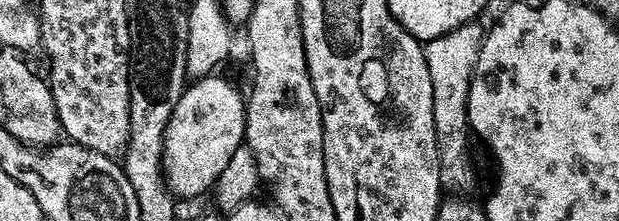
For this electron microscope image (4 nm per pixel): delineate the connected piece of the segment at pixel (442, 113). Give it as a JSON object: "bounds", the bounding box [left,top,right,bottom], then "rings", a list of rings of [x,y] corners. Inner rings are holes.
{"bounds":[425,23,485,190],"rings":[[[479,23],[462,25],[457,31],[436,41],[426,42],[425,59],[429,63],[429,75],[433,75],[434,119],[437,123],[437,139],[441,151],[441,179],[444,190],[463,189],[471,181],[471,161],[467,158],[467,133],[472,132],[467,114],[469,91],[475,79],[475,68],[485,36],[484,26]]]}

